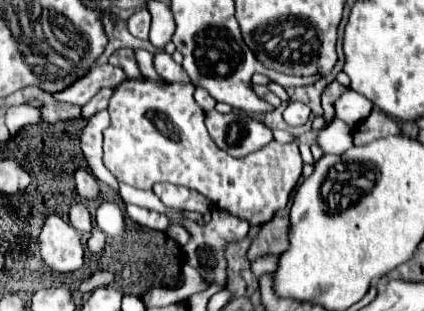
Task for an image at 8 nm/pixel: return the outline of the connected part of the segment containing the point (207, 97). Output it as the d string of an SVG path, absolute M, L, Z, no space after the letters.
M196 87L194 98L204 112L210 111L215 108L215 99L212 98L211 95L201 87Z

